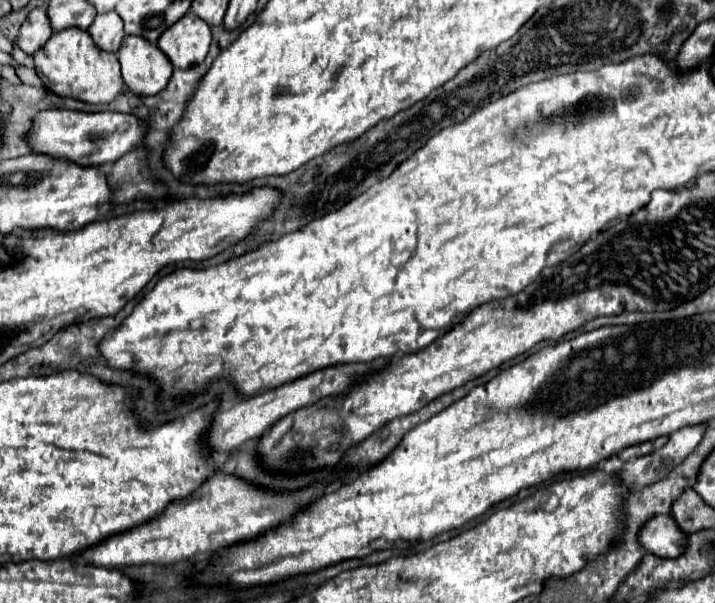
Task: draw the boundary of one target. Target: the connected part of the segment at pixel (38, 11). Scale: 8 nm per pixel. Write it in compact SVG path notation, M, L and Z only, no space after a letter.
M36 7L28 13L26 21L20 27L20 35L18 35L18 47L24 49L26 53L36 53L50 37L52 37L52 27L50 27L50 19L44 7Z

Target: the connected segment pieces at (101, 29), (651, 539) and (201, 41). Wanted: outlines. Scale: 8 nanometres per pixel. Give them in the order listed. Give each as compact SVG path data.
M104 13L104 15L96 15L94 23L88 29L90 37L94 39L94 43L100 49L108 49L112 53L118 51L120 41L124 39L124 27L122 27L122 19L116 13Z
M656 515L642 527L640 543L646 551L658 557L676 559L686 551L688 535L676 525L670 515Z
M186 13L178 19L162 37L158 39L158 47L178 69L188 69L204 61L210 47L210 27L194 13Z

